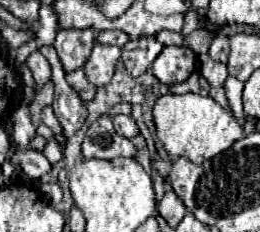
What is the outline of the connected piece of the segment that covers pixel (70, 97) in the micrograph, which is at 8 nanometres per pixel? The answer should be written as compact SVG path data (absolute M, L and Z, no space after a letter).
M41 47L39 49L47 61L51 63L53 67L53 77L51 81L55 83L55 101L53 101L53 109L55 109L55 115L59 119L59 123L63 125L63 133L67 137L71 137L85 121L85 113L83 113L83 101L79 99L77 91L73 91L67 81L65 81L65 71L61 67L61 61L55 53L53 47Z

